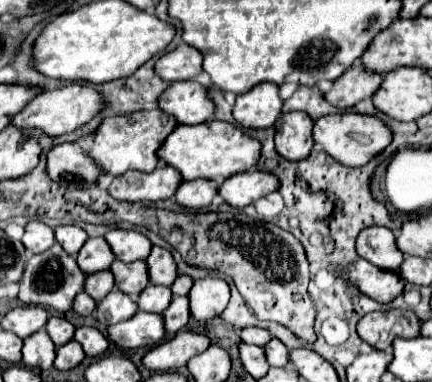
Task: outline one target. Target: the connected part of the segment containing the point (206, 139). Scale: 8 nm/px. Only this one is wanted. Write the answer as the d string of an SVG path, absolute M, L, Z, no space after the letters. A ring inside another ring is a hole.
M207 120L195 126L179 124L159 146L157 156L165 164L179 170L183 180L193 180L193 178L221 180L253 168L259 160L259 142L231 122Z

